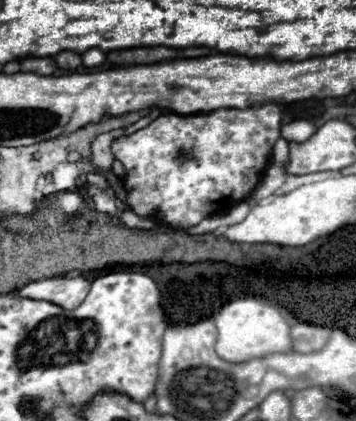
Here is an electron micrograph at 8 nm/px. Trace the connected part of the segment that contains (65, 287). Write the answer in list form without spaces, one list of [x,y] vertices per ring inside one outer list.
[[[82,275],[78,277],[52,277],[42,279],[24,285],[18,291],[18,297],[30,297],[30,299],[42,299],[50,301],[54,305],[60,305],[64,309],[76,309],[88,295],[90,281]]]

